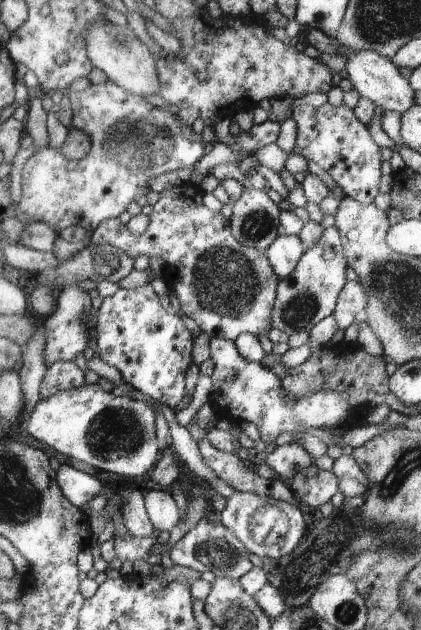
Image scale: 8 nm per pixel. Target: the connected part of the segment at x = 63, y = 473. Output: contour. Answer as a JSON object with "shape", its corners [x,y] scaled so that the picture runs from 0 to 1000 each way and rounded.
{"shape":[[[152,733],[133,746],[133,756],[150,786],[183,805],[233,787],[242,775],[233,759],[223,759],[214,751],[195,752],[195,748],[185,749],[181,743]]]}

